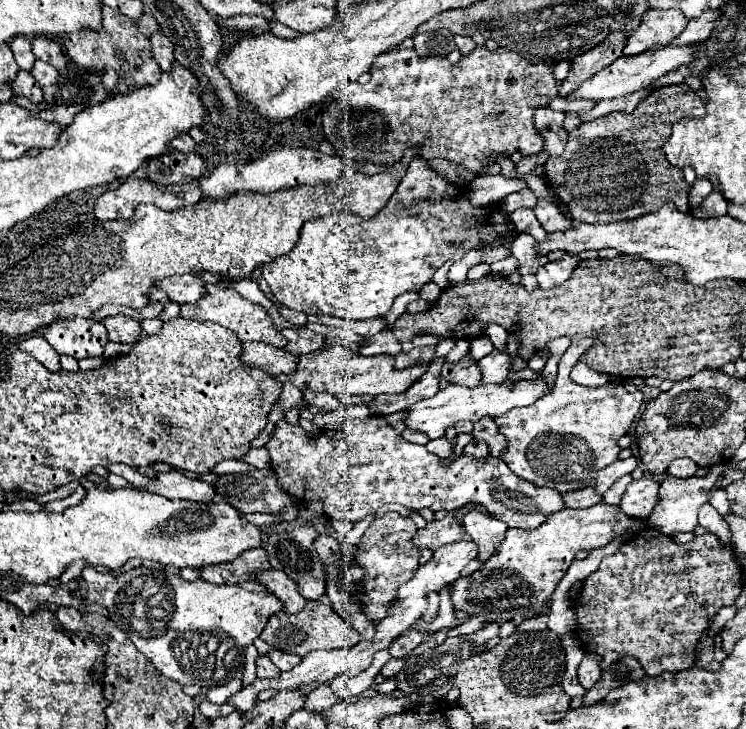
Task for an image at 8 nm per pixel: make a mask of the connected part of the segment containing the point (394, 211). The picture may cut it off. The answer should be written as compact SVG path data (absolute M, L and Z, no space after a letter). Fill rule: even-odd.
M416 158L414 162L410 162L410 170L406 170L406 176L402 178L398 190L394 192L394 196L388 200L388 204L374 216L374 218L358 218L356 214L350 214L350 212L334 212L330 216L322 216L322 218L312 218L308 220L302 230L300 230L300 240L296 242L294 250L286 256L280 256L268 264L262 266L262 276L264 280L268 282L270 286L270 292L272 296L282 304L282 306L288 306L292 310L298 310L298 312L304 312L304 314L318 315L334 315L342 316L342 318L350 318L350 320L368 320L368 318L380 318L384 317L384 314L392 308L394 300L404 294L404 292L420 292L424 284L432 282L432 276L434 272L446 264L448 260L460 260L466 252L470 250L480 250L480 248L486 248L486 246L504 246L510 250L510 240L514 240L518 236L518 232L514 230L514 224L510 220L510 216L506 212L502 212L502 208L498 204L492 204L492 206L474 206L468 198L468 186L456 186L452 184L444 174L436 172L434 168L430 168L430 164L424 160L424 158Z

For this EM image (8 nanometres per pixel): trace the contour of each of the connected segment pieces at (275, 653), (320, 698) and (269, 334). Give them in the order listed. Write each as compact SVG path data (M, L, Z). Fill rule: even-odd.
M270 650L268 658L270 658L270 660L274 662L274 666L280 668L280 670L290 670L290 668L294 668L294 666L300 662L300 656L296 656L296 654L286 654L286 652L280 652L280 650Z
M318 686L316 690L312 690L312 692L308 694L304 708L306 708L306 710L320 710L320 712L324 712L324 710L328 710L330 706L334 706L334 702L338 702L338 698L336 698L336 694L332 692L332 688L330 688L330 686Z
M216 284L206 286L206 294L198 302L184 304L180 316L190 318L190 320L198 320L198 322L206 322L206 320L216 322L224 328L234 330L242 342L266 342L276 348L284 348L288 344L288 340L282 336L282 332L276 328L276 324L272 322L272 318L268 316L268 312L260 304L254 304L254 302L242 298L236 290L222 288Z

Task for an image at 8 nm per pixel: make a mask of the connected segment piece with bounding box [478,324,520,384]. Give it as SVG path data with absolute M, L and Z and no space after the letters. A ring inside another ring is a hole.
M518 324L510 328L510 338L506 344L506 350L492 350L488 356L484 356L478 364L482 368L482 382L494 382L500 384L506 380L510 368L512 368L512 360L518 356L518 336L514 336L518 332Z

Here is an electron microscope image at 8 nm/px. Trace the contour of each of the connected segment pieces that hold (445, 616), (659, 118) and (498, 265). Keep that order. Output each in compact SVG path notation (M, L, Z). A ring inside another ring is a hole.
M450 586L442 588L442 592L440 592L438 618L431 623L426 623L422 619L419 619L413 624L413 629L435 633L444 627L449 627L450 624L454 622L454 608L452 608L452 602L450 602L448 588L450 588Z
M688 84L662 86L648 94L628 116L612 112L572 130L566 150L560 158L548 158L544 168L550 186L560 200L570 208L576 222L616 222L632 220L662 204L676 204L682 212L688 210L686 200L690 186L682 170L670 166L662 144L672 134L672 126L684 116L704 116L702 98Z
M508 256L508 258L504 258L504 260L494 262L490 268L492 268L492 272L494 272L494 274L508 276L508 274L512 274L512 272L518 268L518 260L516 260L514 256Z

